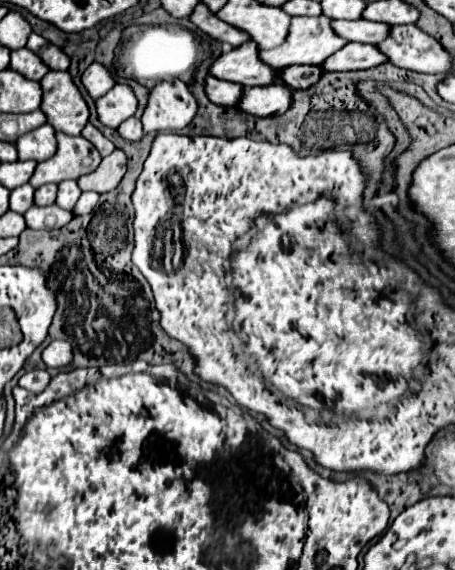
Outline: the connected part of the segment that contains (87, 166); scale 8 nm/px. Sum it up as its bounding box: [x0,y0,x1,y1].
[30,132,102,188]

